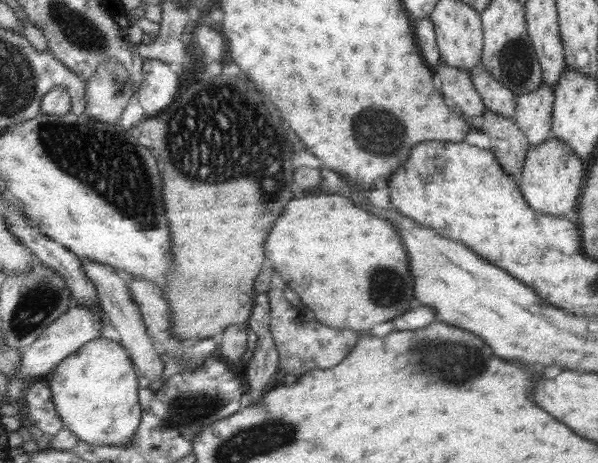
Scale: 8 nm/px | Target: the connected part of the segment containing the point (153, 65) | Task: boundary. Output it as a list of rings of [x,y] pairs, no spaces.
[[[145,59],[145,78],[137,91],[137,101],[147,117],[158,115],[178,95],[180,77],[172,65],[161,59]]]

